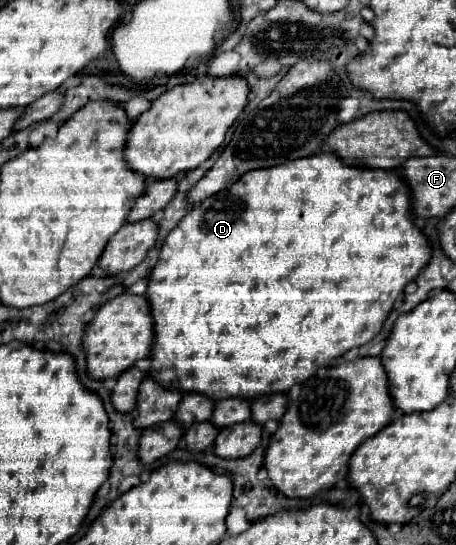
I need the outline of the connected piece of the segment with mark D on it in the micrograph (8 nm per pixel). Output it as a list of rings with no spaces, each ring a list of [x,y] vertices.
[[[320,153],[284,163],[280,167],[248,171],[230,189],[220,191],[206,201],[194,205],[170,231],[160,247],[158,261],[152,265],[146,277],[148,289],[144,293],[154,319],[154,343],[150,353],[152,365],[148,373],[164,389],[200,393],[208,395],[212,401],[222,401],[224,397],[252,401],[270,393],[288,393],[292,385],[306,381],[332,359],[338,359],[346,351],[368,343],[382,329],[384,319],[394,307],[394,301],[402,295],[404,287],[416,279],[416,275],[424,269],[424,265],[428,265],[428,261],[428,241],[422,231],[416,229],[412,223],[410,191],[396,171],[348,167],[346,163],[336,159],[334,153]]]

